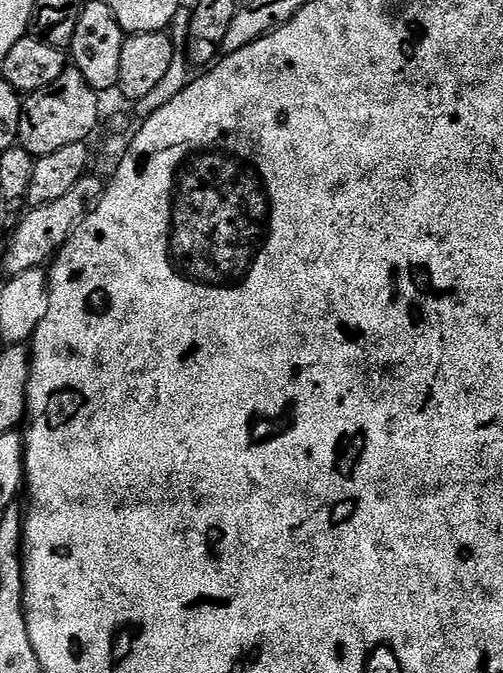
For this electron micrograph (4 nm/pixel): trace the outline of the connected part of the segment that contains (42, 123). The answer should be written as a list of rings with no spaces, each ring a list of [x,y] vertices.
[[[74,66],[65,68],[58,82],[50,82],[37,92],[23,97],[18,144],[34,158],[54,154],[62,146],[83,144],[100,120],[101,97],[88,85]]]

